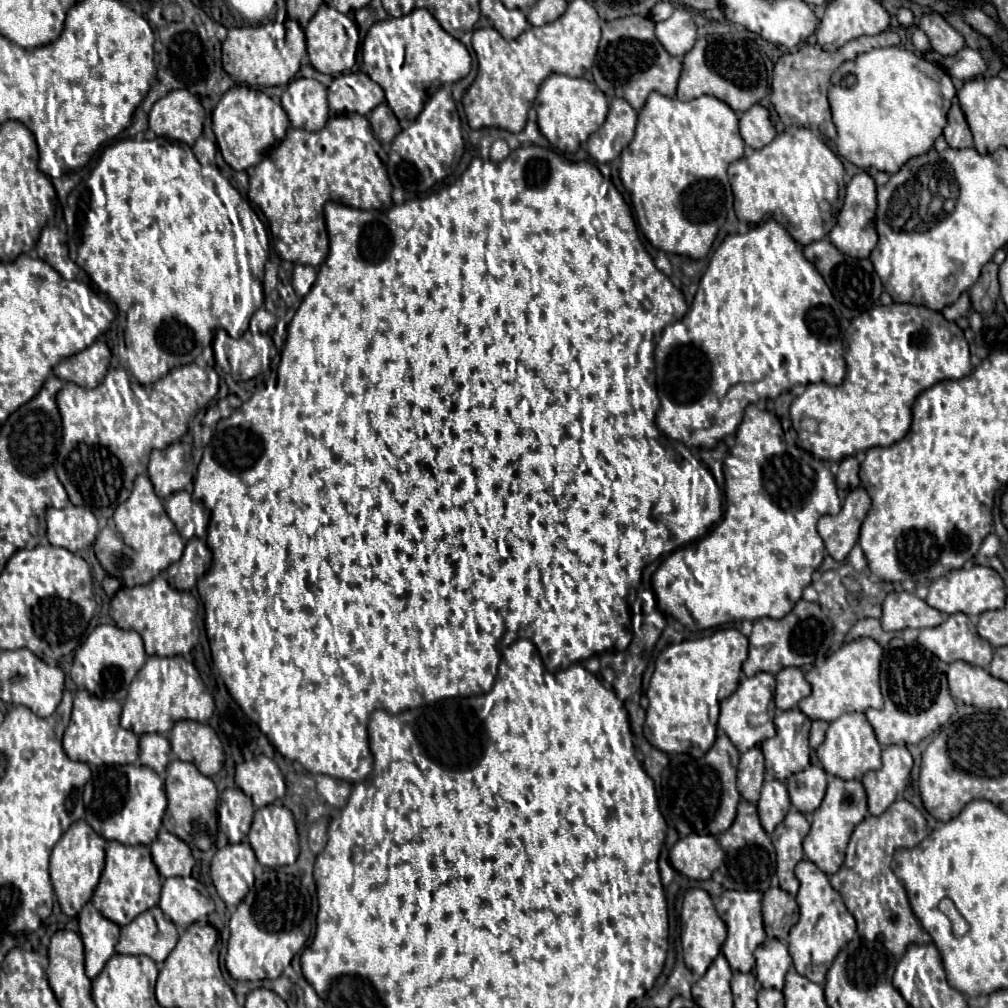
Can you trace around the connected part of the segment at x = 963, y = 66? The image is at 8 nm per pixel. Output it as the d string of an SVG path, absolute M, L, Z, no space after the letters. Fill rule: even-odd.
M962 48L958 54L954 56L946 56L944 58L944 68L948 70L950 76L960 78L960 80L972 80L980 74L986 72L986 60L982 58L982 54L974 48Z

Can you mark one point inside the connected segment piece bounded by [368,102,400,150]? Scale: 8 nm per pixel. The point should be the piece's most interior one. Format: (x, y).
(384, 123)

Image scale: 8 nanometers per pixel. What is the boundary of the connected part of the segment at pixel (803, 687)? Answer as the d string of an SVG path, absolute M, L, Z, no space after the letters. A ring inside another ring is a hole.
M784 668L776 674L774 702L780 710L796 708L796 704L810 694L810 684L806 682L800 668Z

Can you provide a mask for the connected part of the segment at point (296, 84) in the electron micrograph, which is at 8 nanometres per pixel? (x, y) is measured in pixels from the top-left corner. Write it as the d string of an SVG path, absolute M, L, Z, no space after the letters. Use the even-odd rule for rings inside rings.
M296 78L282 94L282 106L294 128L320 130L328 120L326 88L318 80Z

